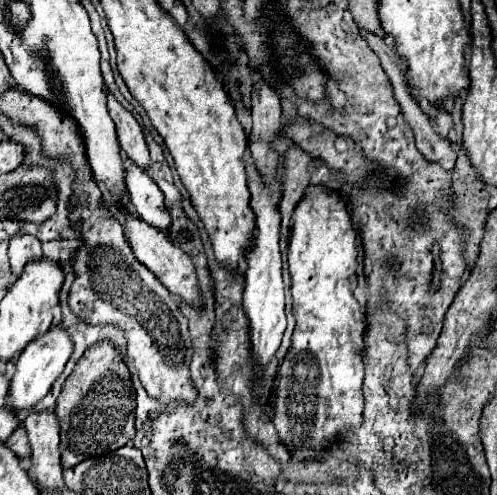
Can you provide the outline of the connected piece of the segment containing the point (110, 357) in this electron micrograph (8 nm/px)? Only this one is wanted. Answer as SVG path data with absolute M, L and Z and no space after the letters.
M109 340L93 344L63 382L55 408L61 424L63 468L71 468L89 456L99 456L107 446L109 452L115 452L135 436L135 388L127 364L117 354L115 344Z

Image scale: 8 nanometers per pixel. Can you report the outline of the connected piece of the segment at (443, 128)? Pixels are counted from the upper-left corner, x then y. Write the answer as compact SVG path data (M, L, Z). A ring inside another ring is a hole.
M435 112L435 122L437 122L437 128L439 128L439 134L447 138L447 130L451 126L451 114L449 112Z

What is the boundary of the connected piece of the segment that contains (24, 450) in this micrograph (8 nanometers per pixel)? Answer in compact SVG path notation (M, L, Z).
M19 426L5 442L5 446L19 458L25 458L29 456L29 440L27 440L27 432L25 432L25 426Z

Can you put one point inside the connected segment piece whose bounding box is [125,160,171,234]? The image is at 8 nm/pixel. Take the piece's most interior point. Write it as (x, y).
(144, 194)

